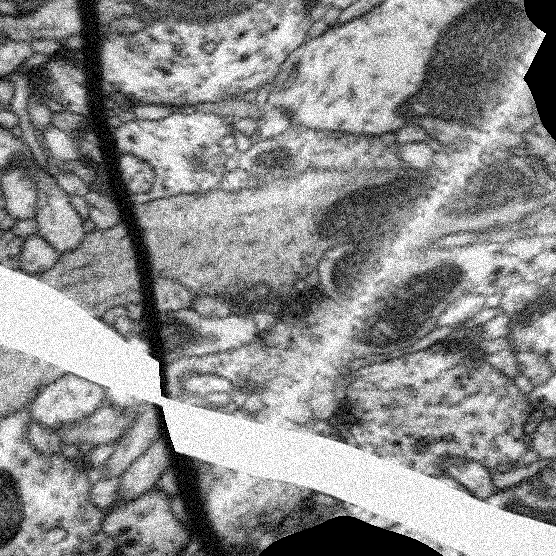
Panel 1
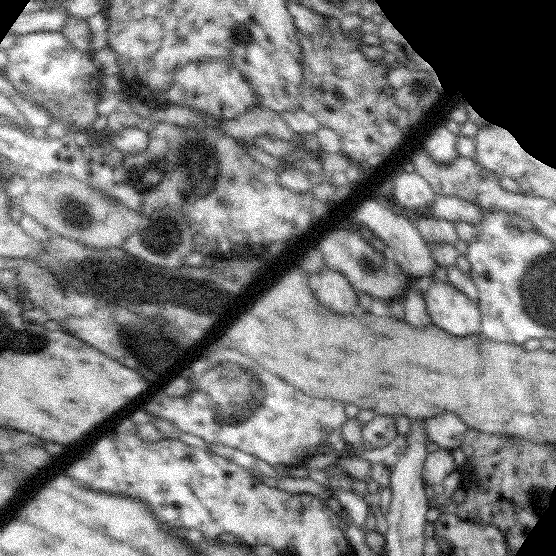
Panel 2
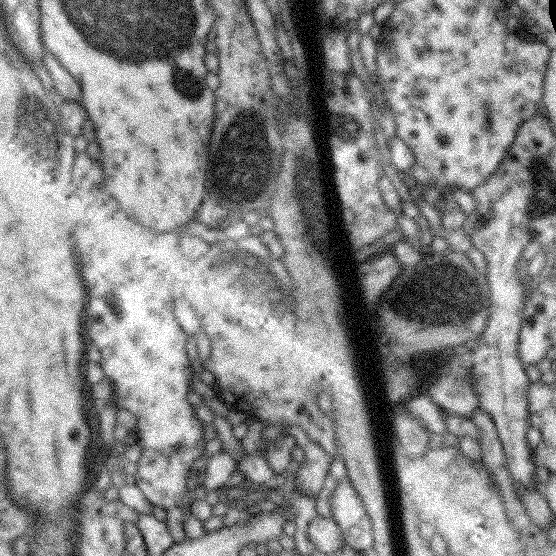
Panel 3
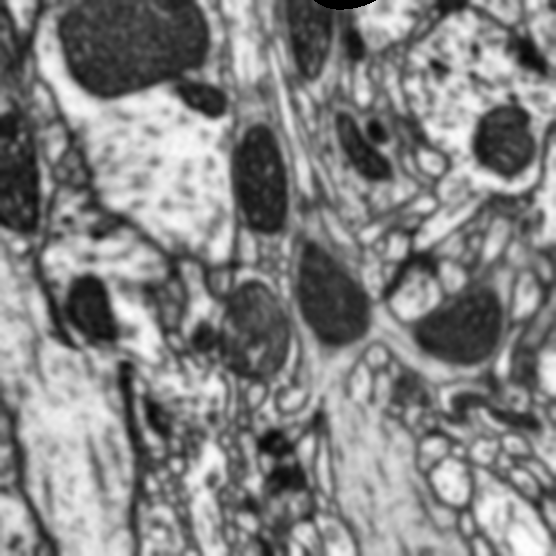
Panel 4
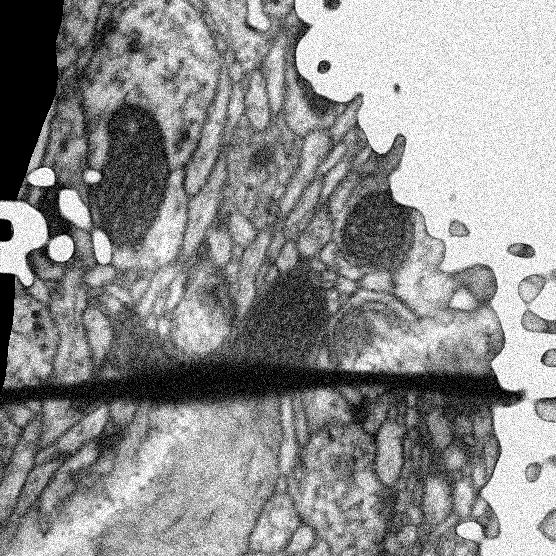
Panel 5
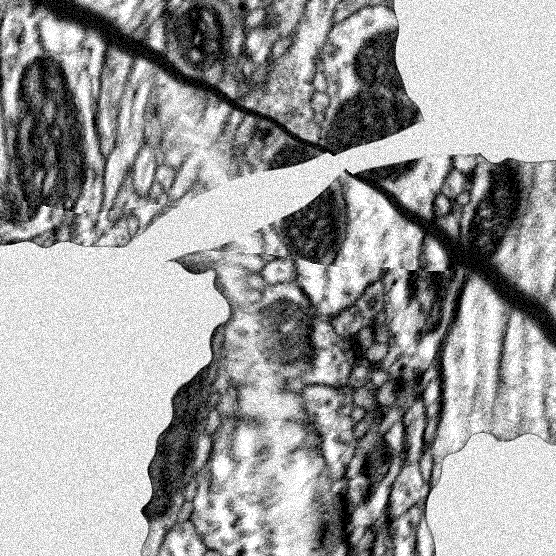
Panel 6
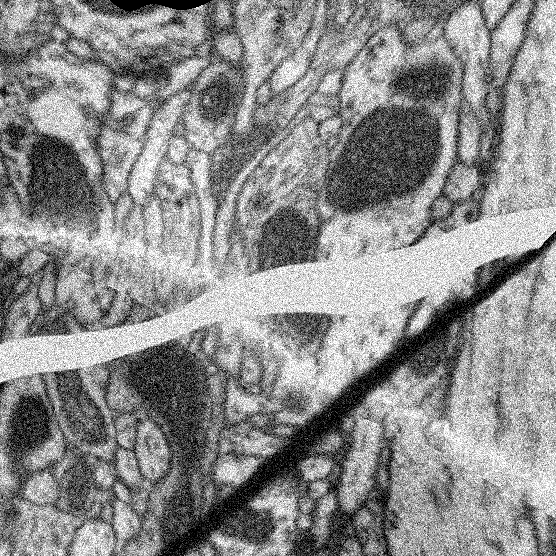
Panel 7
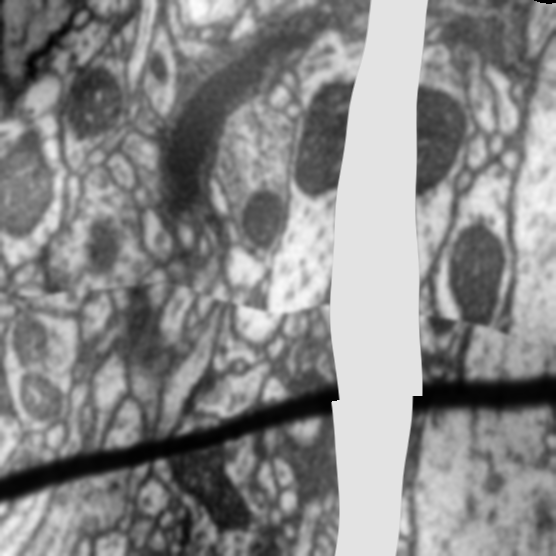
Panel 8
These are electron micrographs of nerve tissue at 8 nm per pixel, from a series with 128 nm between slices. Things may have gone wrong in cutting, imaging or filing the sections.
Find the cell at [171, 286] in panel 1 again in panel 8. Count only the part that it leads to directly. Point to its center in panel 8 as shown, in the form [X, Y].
[124, 436]

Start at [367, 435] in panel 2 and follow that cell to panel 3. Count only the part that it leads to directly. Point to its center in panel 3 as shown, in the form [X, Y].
[311, 476]

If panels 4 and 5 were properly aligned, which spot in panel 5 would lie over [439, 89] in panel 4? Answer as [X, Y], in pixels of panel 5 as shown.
[187, 82]

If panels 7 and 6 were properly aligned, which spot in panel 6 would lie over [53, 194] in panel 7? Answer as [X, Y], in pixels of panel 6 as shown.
[36, 154]

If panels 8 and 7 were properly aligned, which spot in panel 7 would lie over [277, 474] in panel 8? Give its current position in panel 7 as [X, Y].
[302, 489]

